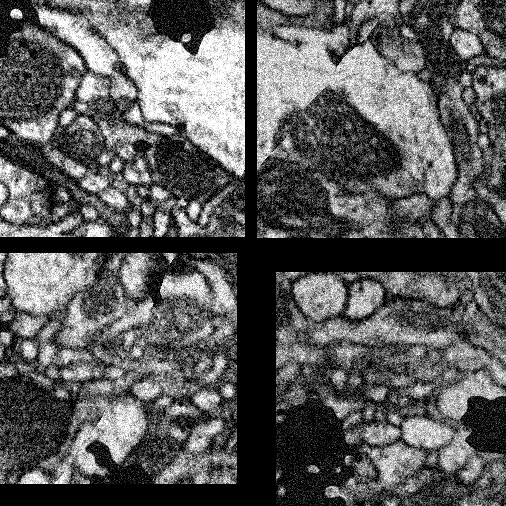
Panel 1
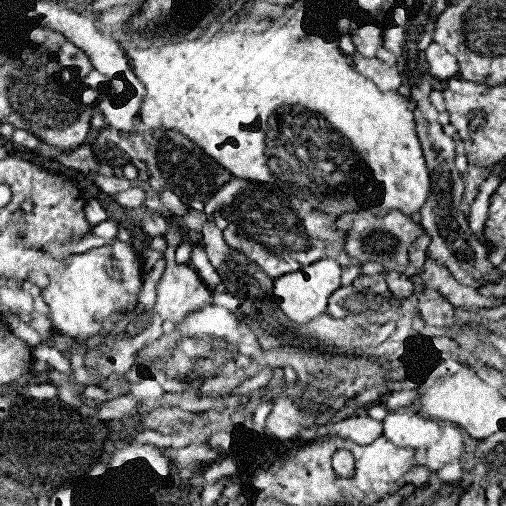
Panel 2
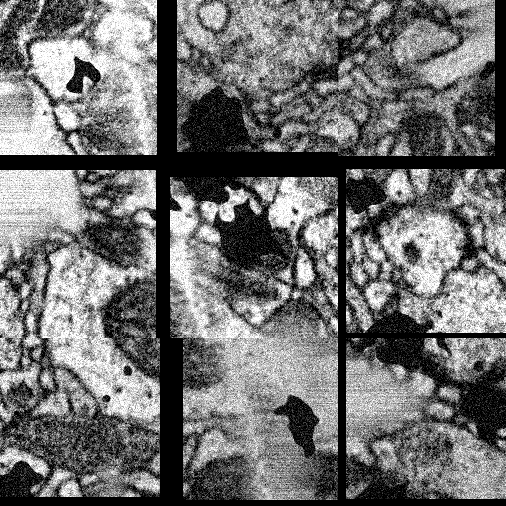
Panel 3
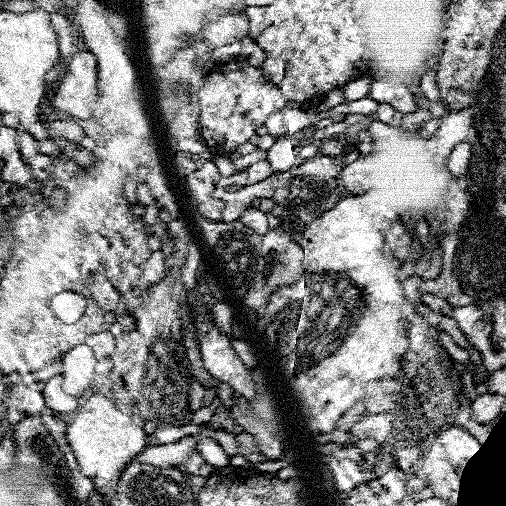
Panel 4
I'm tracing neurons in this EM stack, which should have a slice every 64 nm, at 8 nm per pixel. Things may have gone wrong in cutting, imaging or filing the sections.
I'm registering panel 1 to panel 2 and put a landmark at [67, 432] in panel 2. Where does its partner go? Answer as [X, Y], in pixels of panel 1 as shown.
[31, 413]

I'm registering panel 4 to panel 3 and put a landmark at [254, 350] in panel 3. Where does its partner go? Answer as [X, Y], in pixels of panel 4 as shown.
[349, 244]

